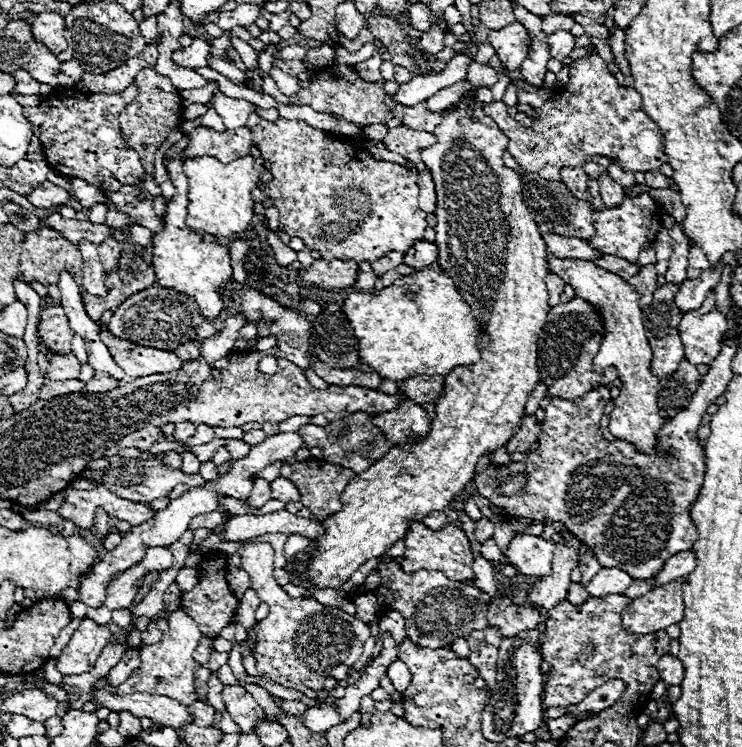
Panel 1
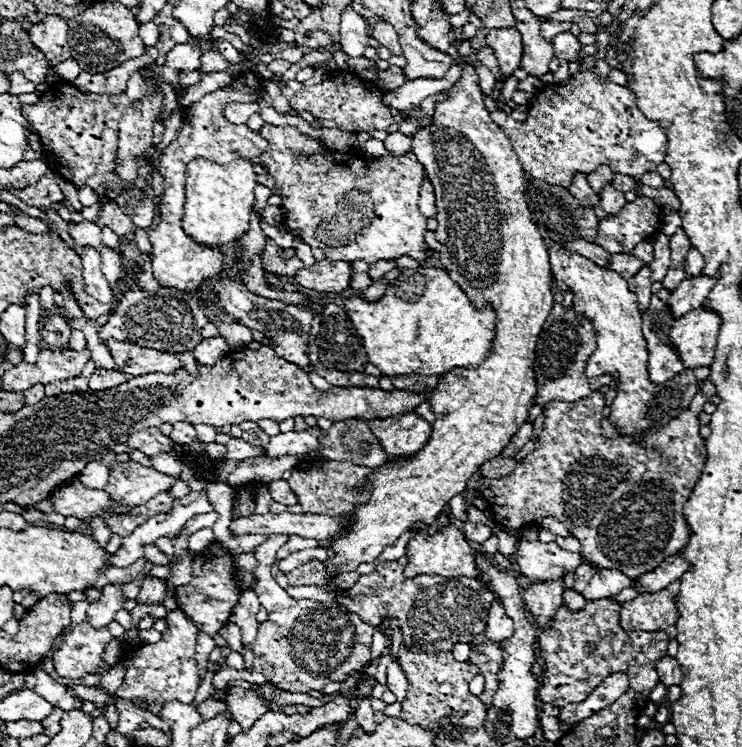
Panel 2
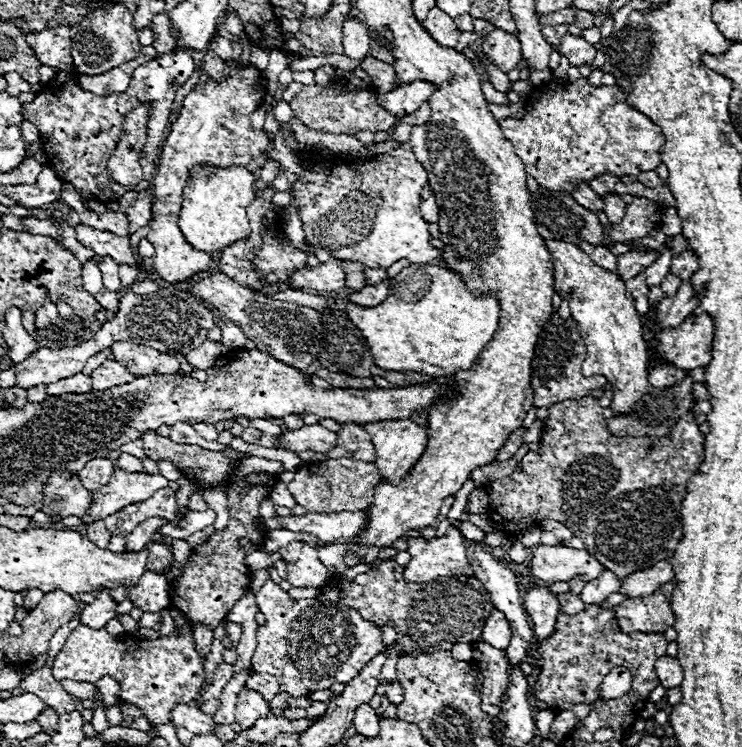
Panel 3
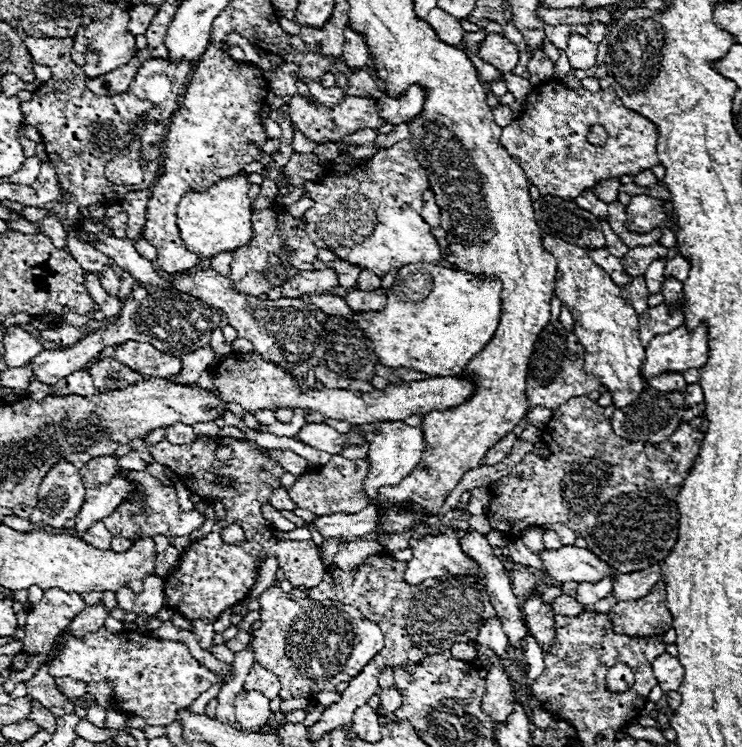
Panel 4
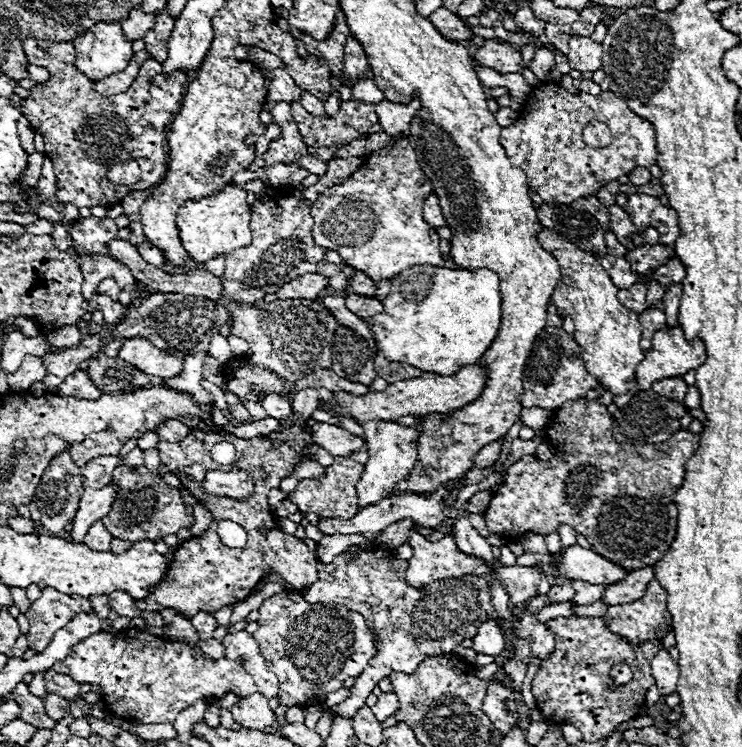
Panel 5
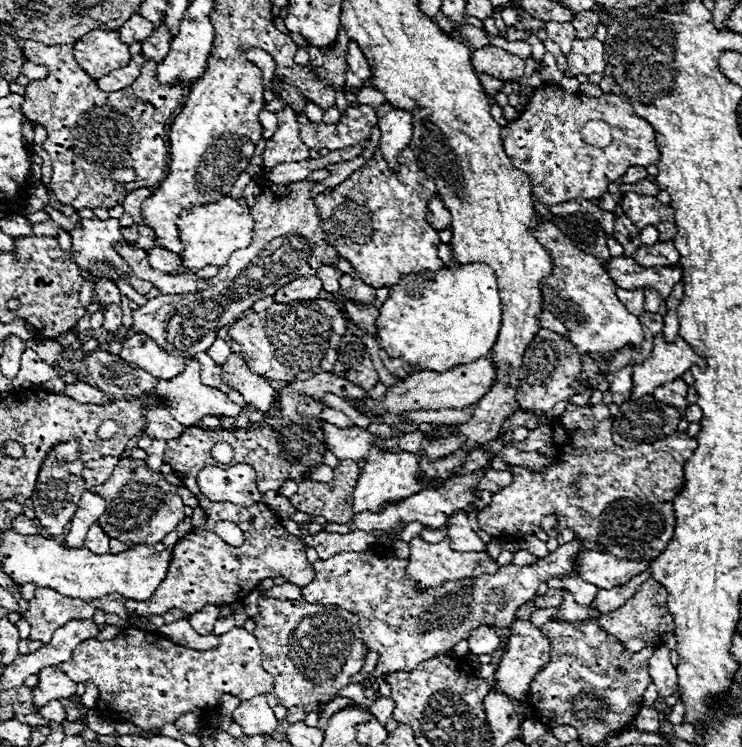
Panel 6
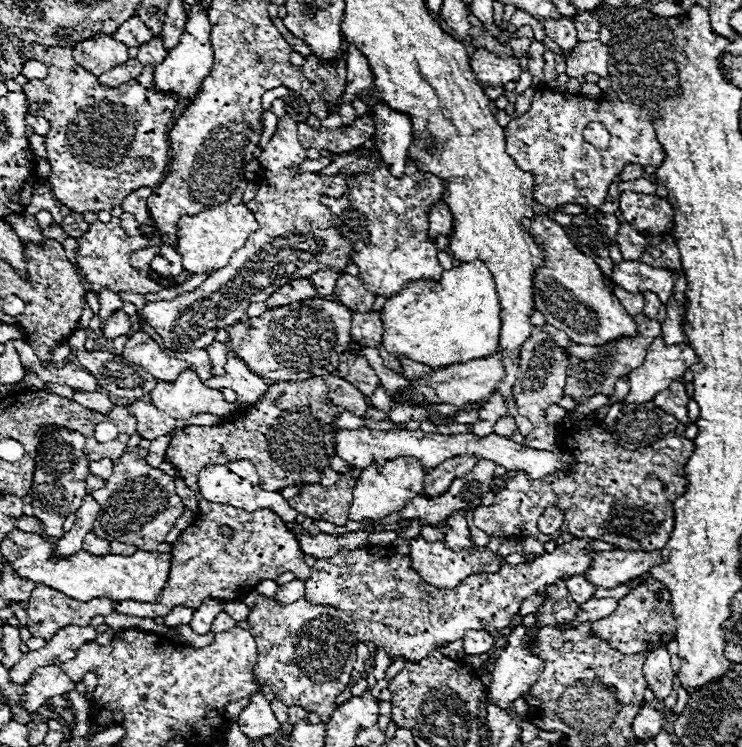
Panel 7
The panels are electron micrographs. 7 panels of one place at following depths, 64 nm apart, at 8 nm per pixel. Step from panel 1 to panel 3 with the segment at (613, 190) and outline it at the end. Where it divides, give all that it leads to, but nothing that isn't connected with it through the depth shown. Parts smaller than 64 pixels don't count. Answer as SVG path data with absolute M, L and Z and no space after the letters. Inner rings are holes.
M606 194L602 200L604 200L604 212L606 212L610 224L620 224L620 220L624 216L624 208L626 208L622 196L620 194Z

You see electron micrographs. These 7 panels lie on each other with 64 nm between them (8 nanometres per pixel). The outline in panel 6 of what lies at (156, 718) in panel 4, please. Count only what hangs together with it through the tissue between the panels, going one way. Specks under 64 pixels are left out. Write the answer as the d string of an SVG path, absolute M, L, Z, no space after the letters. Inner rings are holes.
M124 628L112 640L104 640L104 642L96 638L84 640L82 644L74 648L72 660L58 664L58 668L78 684L80 682L84 684L88 680L96 684L100 692L96 712L100 718L106 718L112 722L116 720L132 722L140 726L142 730L156 730L168 722L176 722L178 716L184 712L194 712L194 710L202 710L206 714L214 712L216 706L220 704L222 694L232 694L240 700L246 700L256 694L268 694L274 690L274 678L262 668L262 652L254 634L250 634L244 628L232 628L230 632L218 638L220 638L220 644L216 650L200 652L200 650L174 644L162 634L152 634L138 628Z

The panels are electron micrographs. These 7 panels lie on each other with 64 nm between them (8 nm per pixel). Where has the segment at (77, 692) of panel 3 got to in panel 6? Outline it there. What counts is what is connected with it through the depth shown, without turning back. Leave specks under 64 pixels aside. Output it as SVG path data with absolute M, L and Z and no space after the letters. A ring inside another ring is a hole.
M44 668L44 672L38 672L40 686L34 690L34 704L42 708L52 698L72 698L76 694L76 682L64 676L58 668Z

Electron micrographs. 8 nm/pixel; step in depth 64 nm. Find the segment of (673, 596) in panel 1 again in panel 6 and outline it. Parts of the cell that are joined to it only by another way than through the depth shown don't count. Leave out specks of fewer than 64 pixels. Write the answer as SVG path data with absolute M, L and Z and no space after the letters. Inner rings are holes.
M654 578L652 580L646 580L644 582L644 588L640 588L640 592L628 600L628 604L600 616L600 626L606 630L606 632L612 632L622 644L624 648L632 650L632 652L639 652L642 648L654 646L662 646L664 642L664 636L674 632L674 620L666 608L666 588L662 588L660 582L656 582Z

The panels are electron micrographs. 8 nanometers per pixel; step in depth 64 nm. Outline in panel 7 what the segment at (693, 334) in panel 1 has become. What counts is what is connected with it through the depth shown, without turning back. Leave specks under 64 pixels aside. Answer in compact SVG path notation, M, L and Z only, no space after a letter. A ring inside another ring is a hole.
M658 336L650 346L642 366L634 368L628 374L630 394L624 404L640 404L652 400L658 392L666 390L670 382L684 376L684 372L700 362L694 350L688 344L666 346Z

